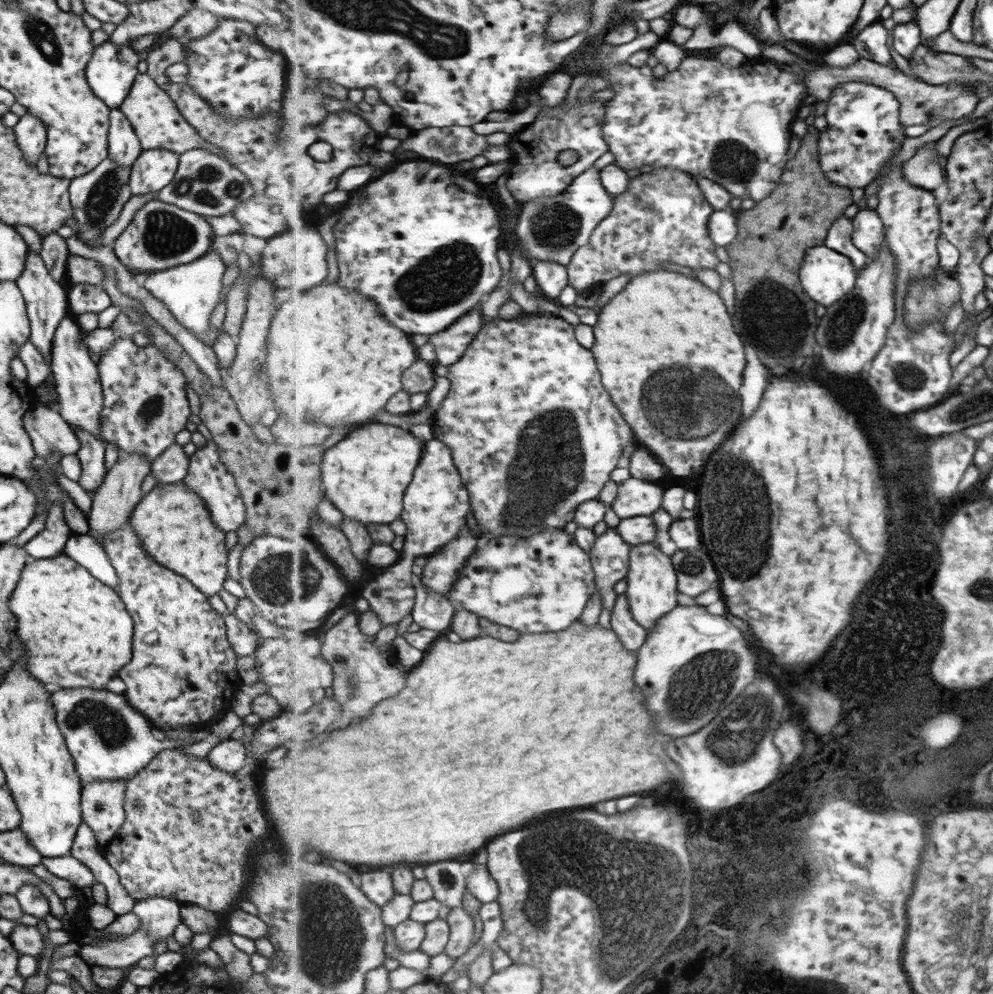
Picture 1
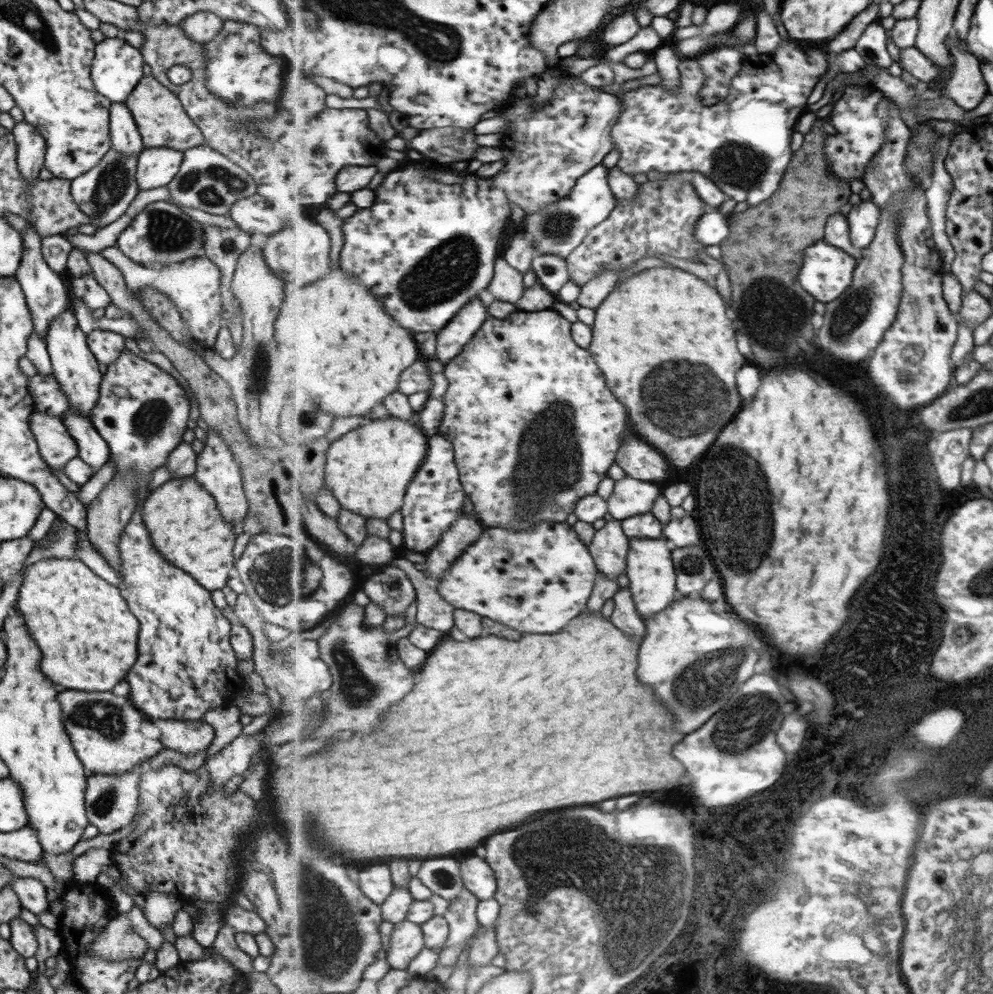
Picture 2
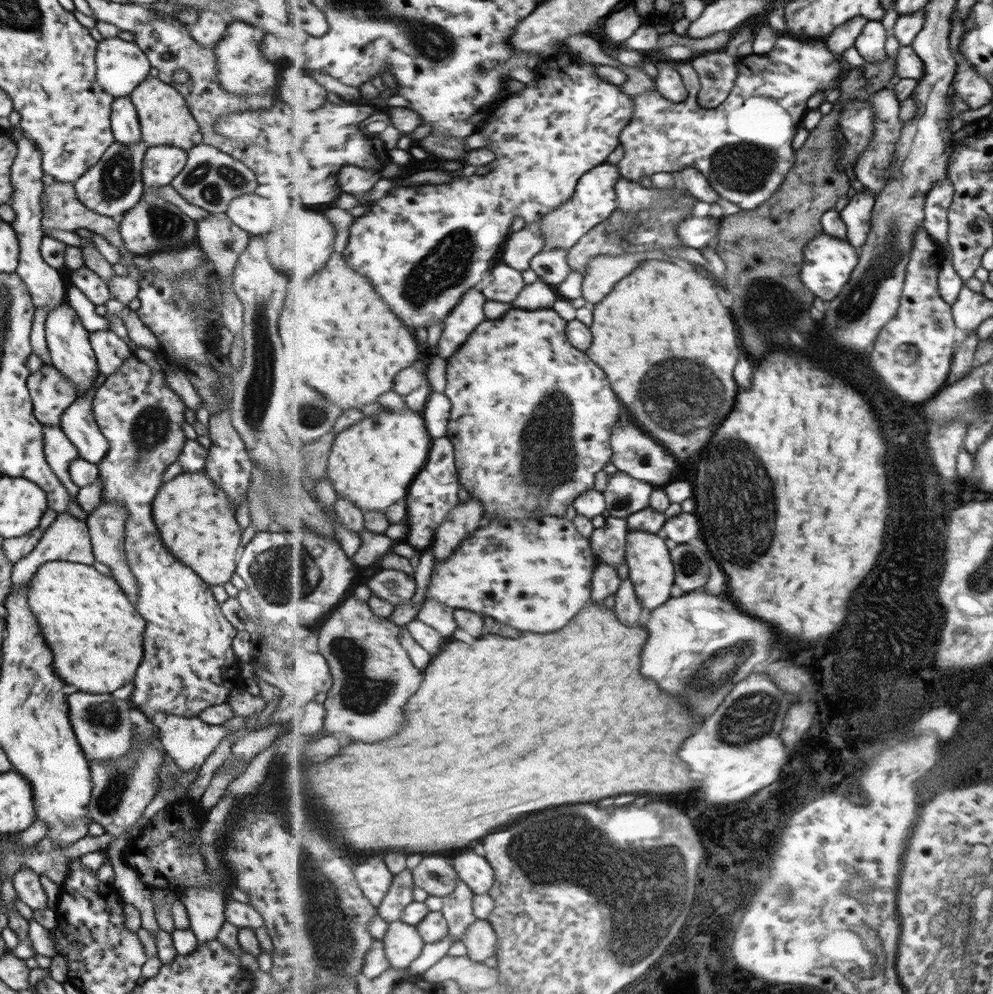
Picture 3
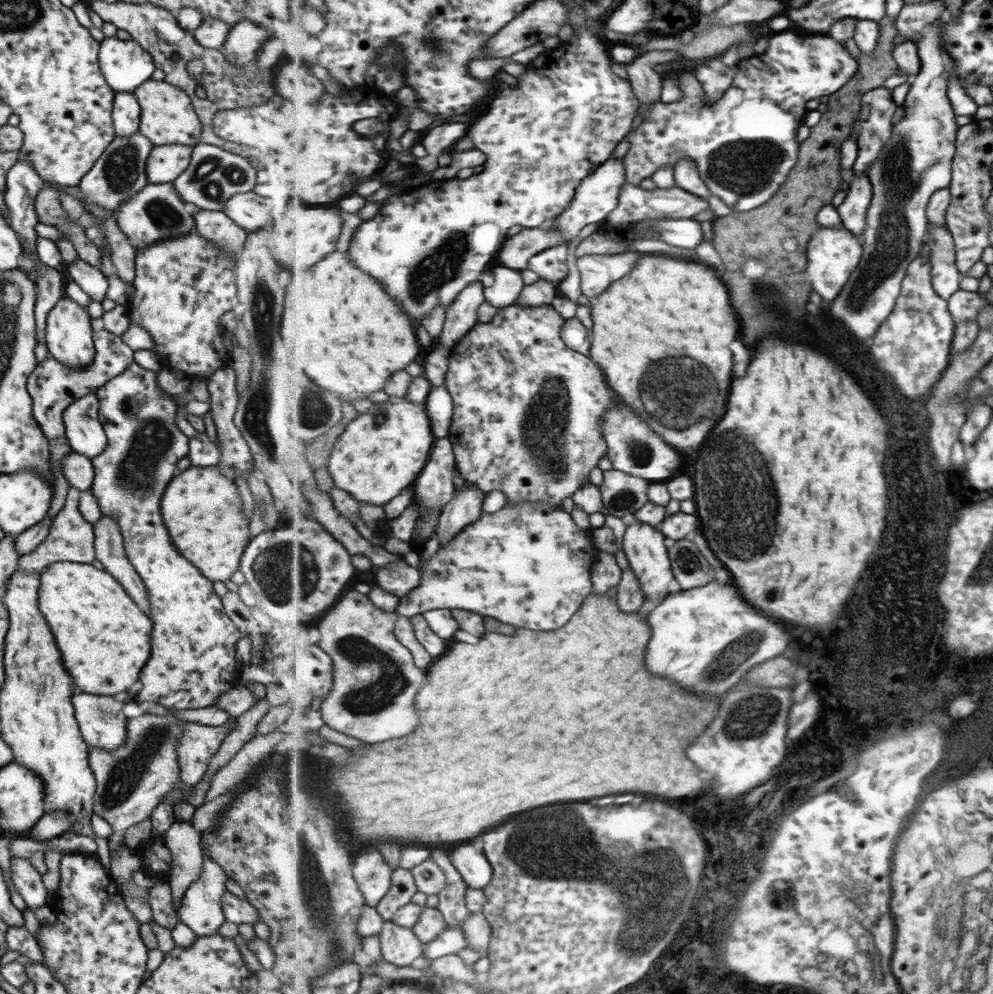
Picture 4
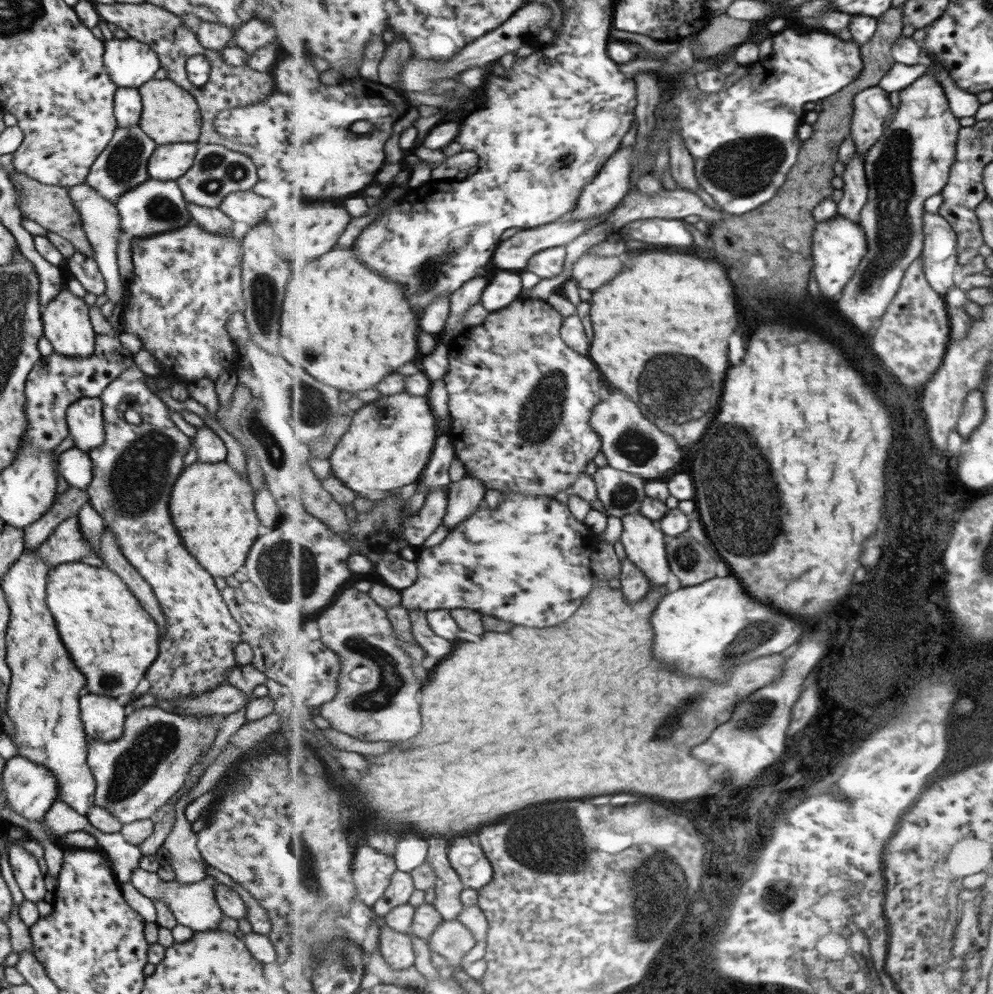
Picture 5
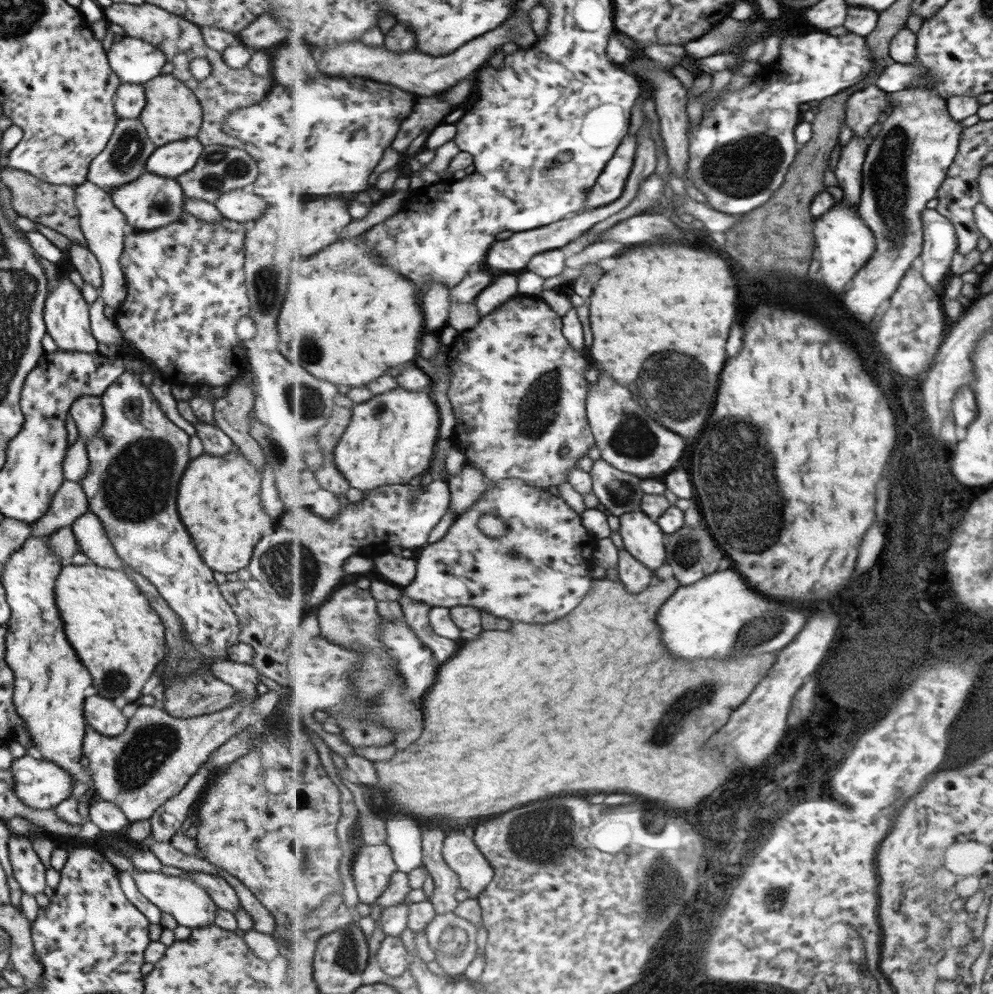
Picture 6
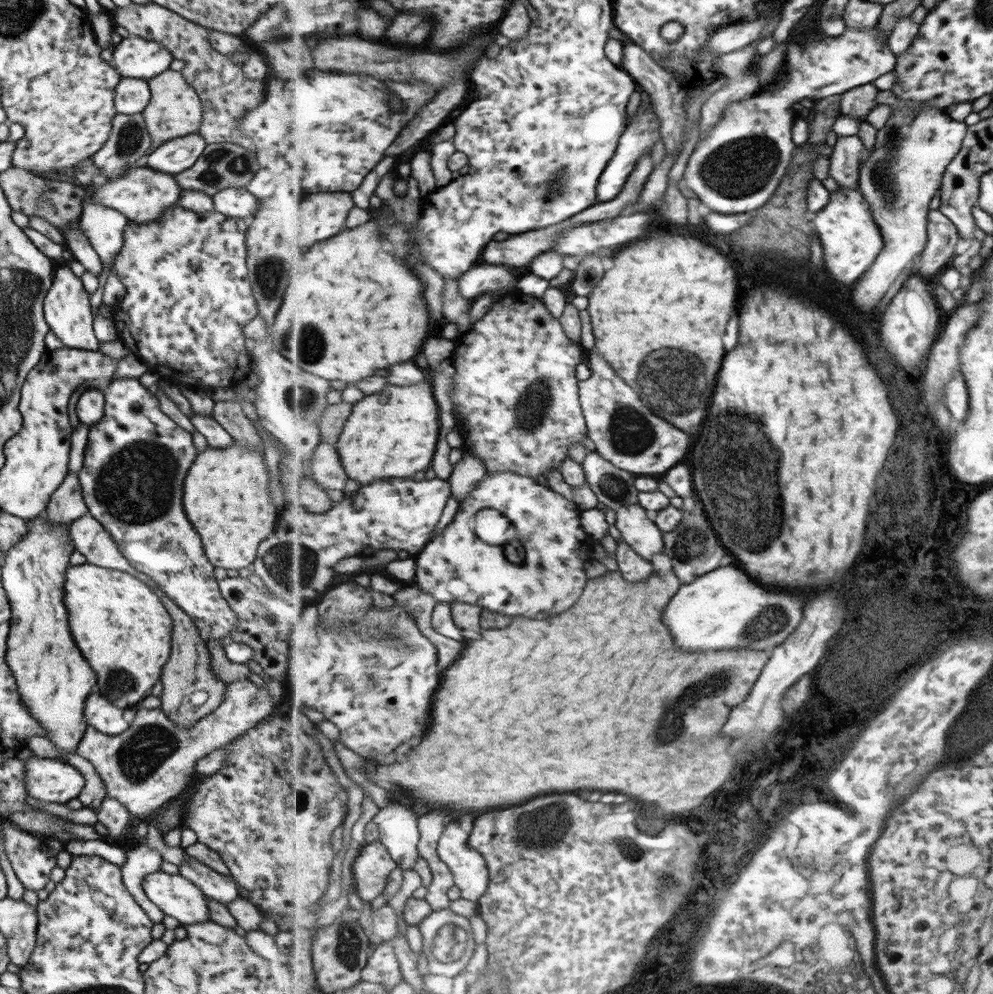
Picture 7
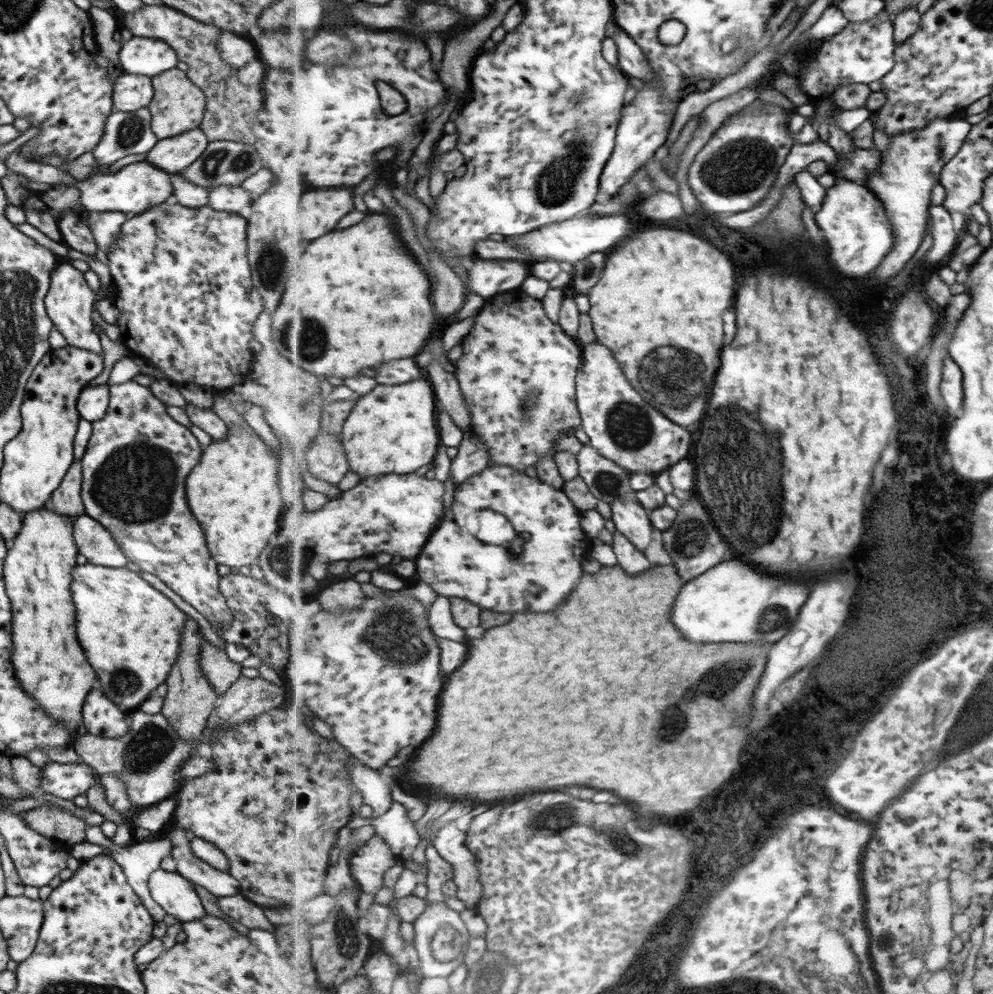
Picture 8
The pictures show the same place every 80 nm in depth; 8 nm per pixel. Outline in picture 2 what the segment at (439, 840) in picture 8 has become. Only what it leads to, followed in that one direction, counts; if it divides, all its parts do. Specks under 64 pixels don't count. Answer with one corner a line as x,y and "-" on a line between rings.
479,856
461,860
465,886
480,900
489,900
495,896
498,880
493,867

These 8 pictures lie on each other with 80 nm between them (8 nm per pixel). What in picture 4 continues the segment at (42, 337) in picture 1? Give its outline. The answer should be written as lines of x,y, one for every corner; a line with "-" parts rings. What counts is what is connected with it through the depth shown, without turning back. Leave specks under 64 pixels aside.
19,158
13,163
13,166
5,173
5,180
6,189
2,197
4,198
6,208
10,210
10,221
8,225
12,231
15,231
19,242
23,242
19,264
16,269
23,272
27,280
33,282
36,286
39,280
39,271
37,271
37,268
41,266
41,262
39,262
37,254
35,254
35,239
38,237
33,230
33,225
39,222
36,219
33,201
35,200
35,195
43,186
44,181
35,174
35,171
31,168
29,162
26,161
26,158

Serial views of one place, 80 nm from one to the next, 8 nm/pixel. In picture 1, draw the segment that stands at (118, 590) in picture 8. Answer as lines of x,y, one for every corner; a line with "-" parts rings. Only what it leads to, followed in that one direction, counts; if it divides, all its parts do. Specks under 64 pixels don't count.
55,554
51,558
28,559
8,596
7,606
19,624
15,632
27,648
27,670
31,670
32,677
38,678
40,683
101,690
131,658
133,624
123,602
109,586
101,584
68,556

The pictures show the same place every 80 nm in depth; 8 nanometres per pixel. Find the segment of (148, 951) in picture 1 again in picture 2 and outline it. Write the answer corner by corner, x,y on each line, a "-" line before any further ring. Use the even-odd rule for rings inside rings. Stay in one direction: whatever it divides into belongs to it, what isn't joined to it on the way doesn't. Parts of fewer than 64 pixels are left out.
150,892
145,895
142,913
146,921
159,932
163,927
171,927
175,912
184,902
177,897
163,893
-
117,913
90,945
91,952
108,961
139,959
148,945
133,930
127,913

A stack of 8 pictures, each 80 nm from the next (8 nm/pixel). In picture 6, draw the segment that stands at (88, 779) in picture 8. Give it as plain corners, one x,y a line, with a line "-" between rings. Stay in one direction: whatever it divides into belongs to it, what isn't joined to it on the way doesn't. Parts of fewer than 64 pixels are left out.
26,754
11,761
13,794
33,810
47,810
71,795
71,776
47,760

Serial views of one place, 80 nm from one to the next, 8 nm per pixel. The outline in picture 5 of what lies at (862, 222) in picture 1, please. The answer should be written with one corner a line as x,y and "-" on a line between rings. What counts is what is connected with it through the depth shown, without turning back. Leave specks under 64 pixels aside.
857,151
853,158
850,163
845,164
842,172
844,197
838,204
838,214
859,223
861,211
868,199
868,178
866,177
864,156

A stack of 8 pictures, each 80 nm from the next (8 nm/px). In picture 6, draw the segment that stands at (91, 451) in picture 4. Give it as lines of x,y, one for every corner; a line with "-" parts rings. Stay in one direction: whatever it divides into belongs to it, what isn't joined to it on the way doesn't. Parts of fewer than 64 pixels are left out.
91,395
76,398
71,403
68,414
75,422
78,437
86,444
97,434
103,420
100,398

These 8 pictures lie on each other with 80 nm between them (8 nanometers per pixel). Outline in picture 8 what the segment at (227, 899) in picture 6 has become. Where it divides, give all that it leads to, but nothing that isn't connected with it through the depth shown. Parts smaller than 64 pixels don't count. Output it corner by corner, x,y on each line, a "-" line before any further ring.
172,821
163,832
170,838
170,857
175,861
176,872
189,882
202,886
215,897
237,895
238,882
229,873
221,872
191,854
183,830
181,825

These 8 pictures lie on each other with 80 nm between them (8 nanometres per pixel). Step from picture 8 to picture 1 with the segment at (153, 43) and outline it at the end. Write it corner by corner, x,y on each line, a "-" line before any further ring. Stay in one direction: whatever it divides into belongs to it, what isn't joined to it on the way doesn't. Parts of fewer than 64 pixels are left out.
105,41
94,46
84,75
91,92
108,108
118,107
138,73
137,53
131,47

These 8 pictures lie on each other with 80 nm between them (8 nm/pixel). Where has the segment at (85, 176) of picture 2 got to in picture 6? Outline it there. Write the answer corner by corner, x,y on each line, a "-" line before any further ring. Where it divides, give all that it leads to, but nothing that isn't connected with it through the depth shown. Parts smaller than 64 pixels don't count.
117,118
113,132
103,150
90,160
86,180
110,193
112,188
135,180
139,173
145,171
145,161
151,152
155,150
155,147
146,135
146,130
138,118

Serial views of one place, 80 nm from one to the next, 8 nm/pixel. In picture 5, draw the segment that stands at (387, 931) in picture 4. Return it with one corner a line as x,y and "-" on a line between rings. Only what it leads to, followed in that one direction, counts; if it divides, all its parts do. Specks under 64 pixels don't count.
384,917
378,921
381,926
380,952
390,967
397,970
405,970
415,964
415,952
413,952
413,940
409,933
397,932
386,922

